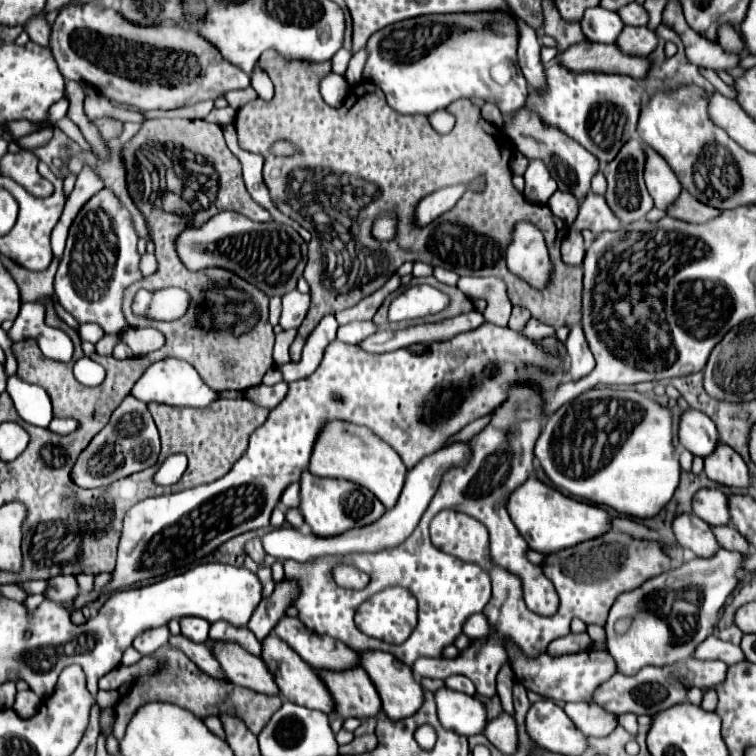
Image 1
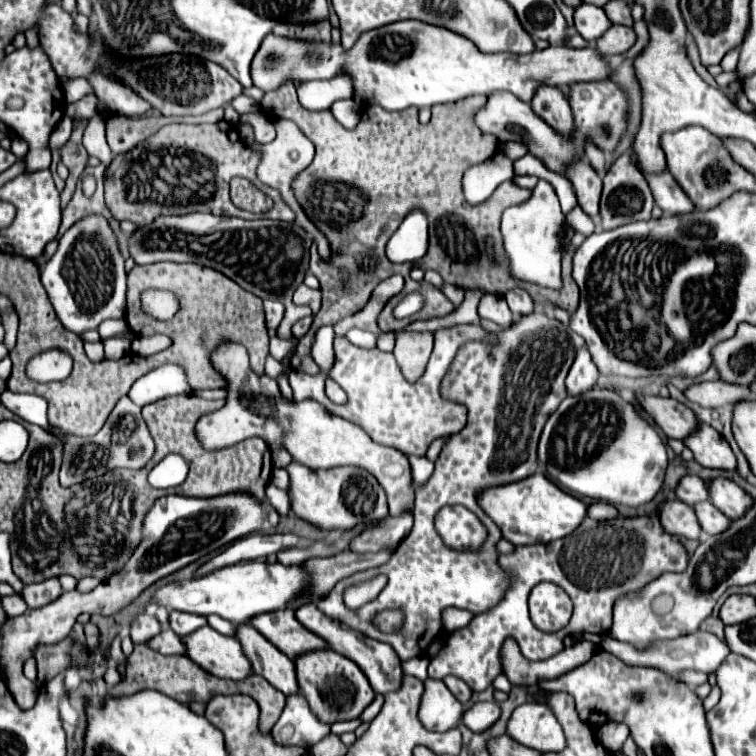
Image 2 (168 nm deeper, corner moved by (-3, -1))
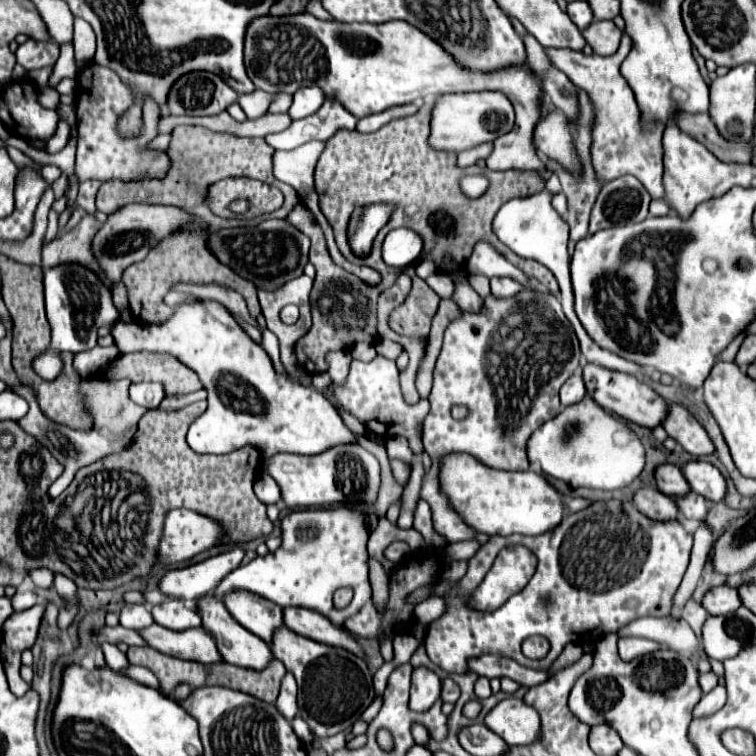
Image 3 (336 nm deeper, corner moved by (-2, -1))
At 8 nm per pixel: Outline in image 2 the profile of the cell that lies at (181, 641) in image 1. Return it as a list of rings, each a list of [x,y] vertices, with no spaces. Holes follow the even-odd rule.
[[[166,627],[158,637],[154,637],[148,647],[160,651],[162,655],[186,655],[186,645],[184,645],[182,637],[176,635],[176,633],[174,633],[172,629],[168,629],[168,627]]]

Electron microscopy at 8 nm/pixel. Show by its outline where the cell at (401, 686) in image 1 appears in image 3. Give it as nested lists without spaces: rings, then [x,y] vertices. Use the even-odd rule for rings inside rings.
[[[285,607],[283,609],[283,623],[285,623],[285,627],[289,627],[291,631],[295,631],[303,637],[309,637],[313,641],[327,643],[327,645],[345,647],[347,651],[357,653],[357,657],[363,657],[361,647],[343,629],[329,623],[329,619],[325,619],[317,611],[301,609],[301,607]]]

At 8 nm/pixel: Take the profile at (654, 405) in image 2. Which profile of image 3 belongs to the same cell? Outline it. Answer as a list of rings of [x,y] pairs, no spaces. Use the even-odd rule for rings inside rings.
[[[587,363],[583,367],[583,383],[587,387],[587,395],[595,403],[599,403],[605,411],[611,411],[611,413],[619,415],[621,419],[627,419],[627,421],[637,423],[641,427],[653,429],[655,425],[661,425],[661,421],[667,413],[667,403],[647,383],[637,379],[635,375]]]

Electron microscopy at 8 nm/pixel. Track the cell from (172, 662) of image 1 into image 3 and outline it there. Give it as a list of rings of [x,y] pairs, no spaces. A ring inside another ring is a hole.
[[[129,647],[127,651],[127,657],[131,661],[131,665],[145,665],[147,669],[151,669],[157,679],[161,681],[161,689],[165,695],[173,693],[175,685],[179,683],[189,683],[193,689],[195,687],[209,687],[209,685],[223,685],[223,687],[229,687],[229,689],[235,689],[235,691],[243,691],[243,693],[249,693],[249,695],[255,695],[267,703],[273,703],[279,695],[279,683],[285,675],[285,665],[279,661],[279,659],[271,659],[271,663],[261,669],[261,671],[253,671],[253,669],[241,669],[241,667],[235,667],[231,663],[223,663],[223,661],[217,661],[217,663],[197,663],[197,661],[181,661],[177,657],[171,657],[171,655],[161,655],[159,651],[153,651],[151,647]]]

